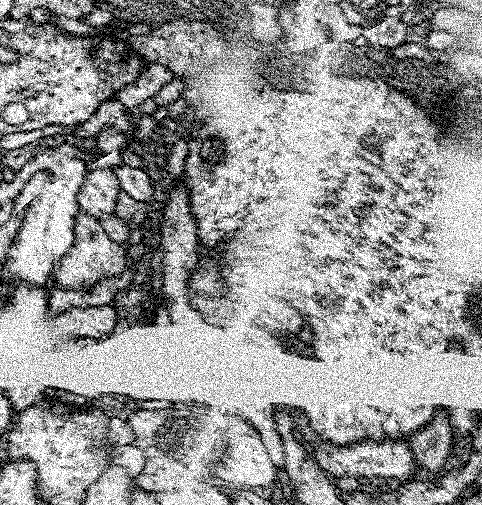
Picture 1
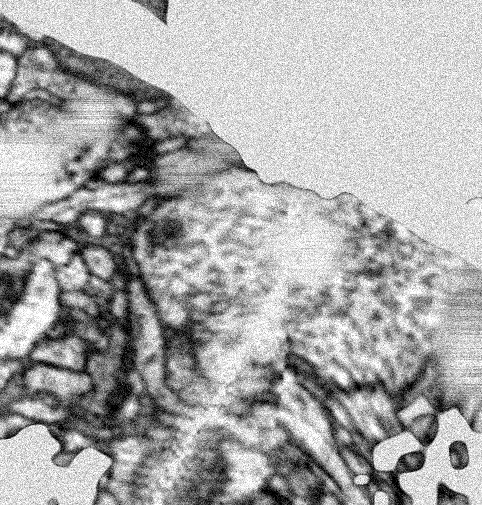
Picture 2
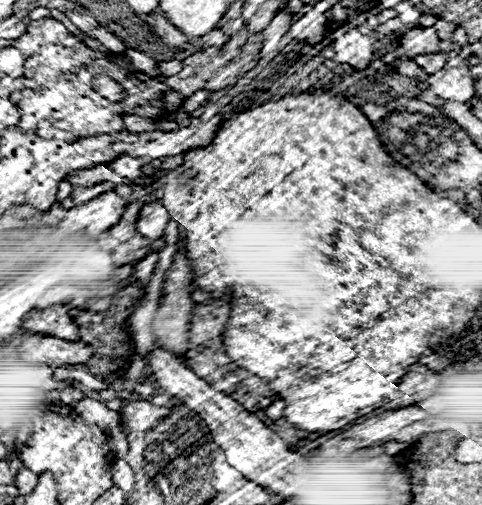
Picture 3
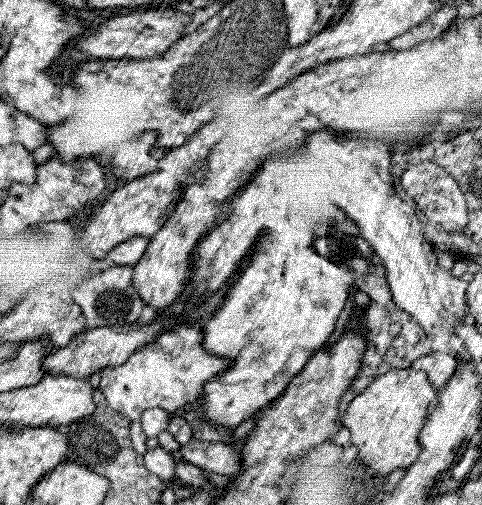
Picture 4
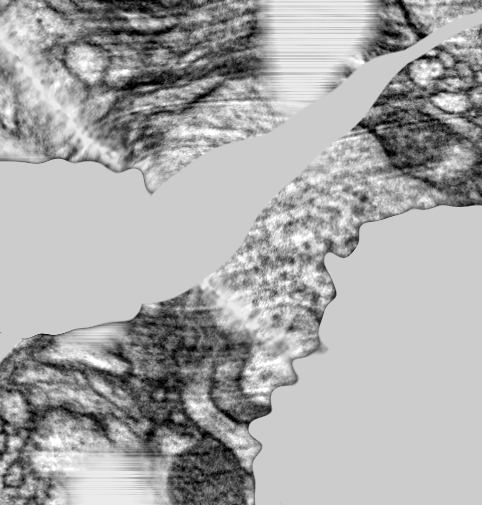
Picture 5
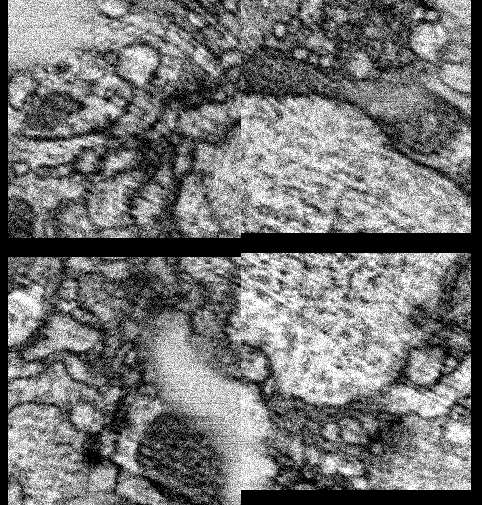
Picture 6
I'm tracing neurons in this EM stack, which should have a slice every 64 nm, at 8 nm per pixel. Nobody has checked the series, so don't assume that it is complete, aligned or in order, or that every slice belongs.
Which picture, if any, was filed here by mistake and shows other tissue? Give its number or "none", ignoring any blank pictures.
4

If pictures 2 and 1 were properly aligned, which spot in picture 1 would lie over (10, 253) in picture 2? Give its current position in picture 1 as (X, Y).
(7, 171)

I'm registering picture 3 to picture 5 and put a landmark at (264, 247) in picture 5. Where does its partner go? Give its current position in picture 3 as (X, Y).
(240, 206)

